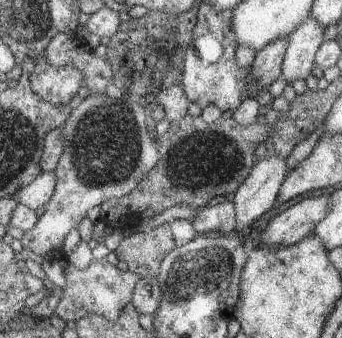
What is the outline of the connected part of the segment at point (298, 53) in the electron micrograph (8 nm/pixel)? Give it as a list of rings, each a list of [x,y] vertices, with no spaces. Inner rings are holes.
[[[307,17],[288,38],[288,45],[281,67],[281,76],[286,84],[293,80],[303,78],[311,74],[318,50],[323,42],[324,28],[317,19]]]

